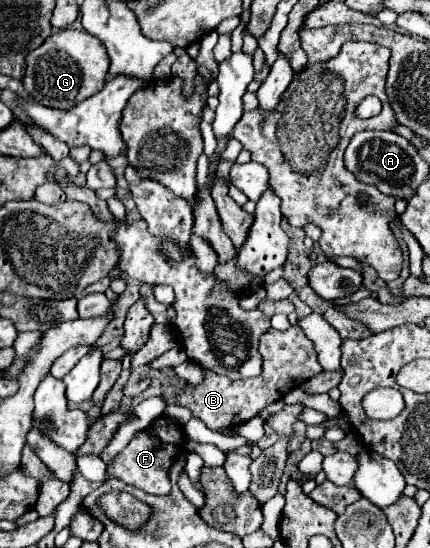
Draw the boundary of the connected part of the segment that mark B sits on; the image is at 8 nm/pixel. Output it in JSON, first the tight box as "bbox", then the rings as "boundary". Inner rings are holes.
{"bbox":[175,325,321,431],"boundary":[[[293,325],[287,331],[269,329],[265,335],[261,335],[258,351],[263,359],[263,373],[259,377],[233,381],[225,375],[217,375],[215,371],[203,369],[203,381],[195,387],[185,383],[181,389],[177,389],[175,403],[187,407],[193,413],[193,417],[201,419],[211,431],[223,431],[229,427],[237,427],[253,417],[259,417],[267,403],[275,403],[297,385],[321,373],[321,365],[317,361],[313,343],[305,337],[299,325]]]}

